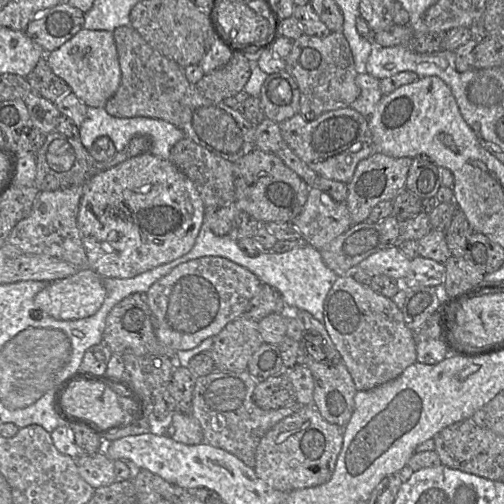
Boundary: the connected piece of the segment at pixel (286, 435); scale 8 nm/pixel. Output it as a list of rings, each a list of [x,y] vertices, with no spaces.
[[[313,405],[301,407],[262,437],[255,453],[255,474],[269,487],[279,491],[293,491],[326,483],[333,475],[343,446],[343,428],[325,420]]]

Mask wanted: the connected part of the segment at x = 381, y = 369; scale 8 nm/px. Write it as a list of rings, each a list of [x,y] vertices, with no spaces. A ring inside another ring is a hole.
[[[351,275],[338,276],[324,301],[324,327],[344,361],[358,391],[370,390],[397,378],[417,361],[415,332],[407,327],[401,309],[370,286],[363,286]]]

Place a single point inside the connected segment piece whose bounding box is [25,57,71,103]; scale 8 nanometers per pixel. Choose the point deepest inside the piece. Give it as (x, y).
(43, 82)

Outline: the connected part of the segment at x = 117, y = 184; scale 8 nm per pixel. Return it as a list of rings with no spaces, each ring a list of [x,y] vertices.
[[[151,153],[132,157],[82,185],[77,227],[88,268],[102,278],[132,278],[169,263],[193,247],[205,205],[193,183],[171,162]]]

